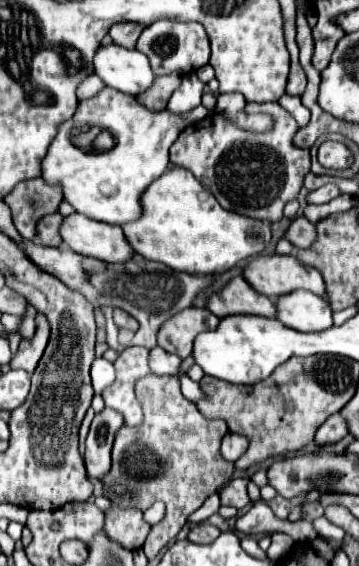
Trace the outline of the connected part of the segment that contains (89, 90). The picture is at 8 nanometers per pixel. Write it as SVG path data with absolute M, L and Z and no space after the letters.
M92 74L78 86L76 96L78 96L78 100L88 100L88 98L96 96L96 92L100 92L102 88L104 88L104 82L96 74Z

